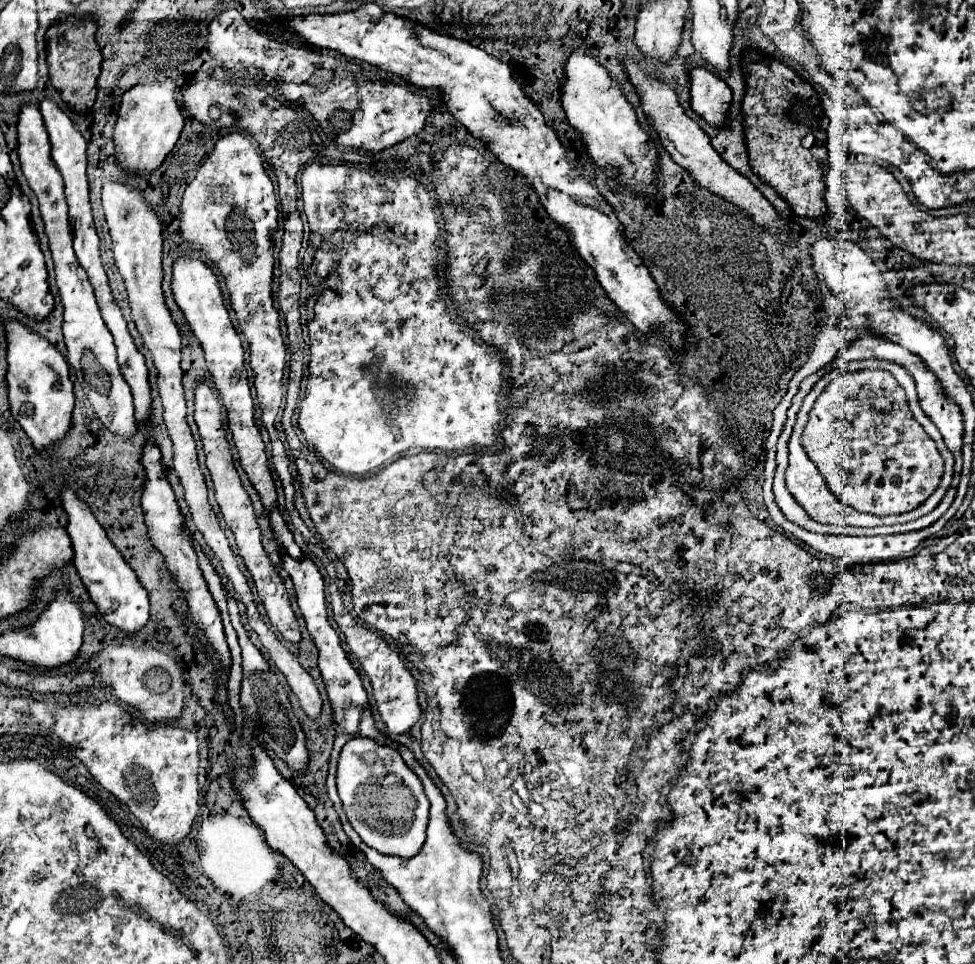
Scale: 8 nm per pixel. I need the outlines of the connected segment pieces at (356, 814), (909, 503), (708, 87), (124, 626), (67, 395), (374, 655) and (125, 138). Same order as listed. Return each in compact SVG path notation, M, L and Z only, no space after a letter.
M352 738L342 748L336 782L348 822L360 834L362 842L390 856L412 858L418 854L426 840L430 802L424 796L418 776L394 748L380 746L372 738Z
M886 370L844 372L818 396L802 432L802 446L836 498L866 514L902 514L924 502L944 476L944 458L924 428L912 418L902 386Z
M694 68L690 72L690 104L692 110L708 120L714 128L724 128L728 124L728 110L732 102L732 92L724 80L710 74L706 68Z
M68 488L62 490L62 506L68 514L68 528L66 532L72 538L74 544L74 566L92 598L96 604L98 612L104 616L104 620L128 634L134 634L142 630L150 618L148 612L148 594L142 588L140 580L136 578L136 572L124 562L124 556L112 546L108 536L104 534L104 528L98 524L90 508L76 498L76 494Z
M8 322L6 334L8 334L8 374L6 374L6 380L8 380L8 398L10 398L12 414L20 422L24 432L30 436L32 446L36 450L48 450L58 440L62 440L66 436L66 432L72 428L74 386L70 382L68 362L62 358L62 354L48 340L44 340L42 336L24 328L20 322Z
M332 602L332 612L334 612L334 618L340 622L340 630L346 634L346 644L358 656L364 672L368 674L368 678L372 682L376 704L378 704L380 716L388 728L388 732L390 734L408 732L422 714L420 704L418 704L418 688L416 688L416 680L414 680L412 672L402 662L400 654L396 650L392 650L380 634L376 634L374 630L368 630L368 628L360 628L360 624L354 618L350 618L350 614L344 610L342 602Z
M164 80L154 86L134 86L122 96L118 110L118 122L114 128L114 150L116 162L130 174L152 174L162 166L166 156L172 152L184 128L184 116L176 102L174 80Z

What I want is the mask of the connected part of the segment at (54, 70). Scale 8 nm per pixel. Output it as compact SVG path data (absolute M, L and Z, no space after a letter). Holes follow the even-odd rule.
M70 18L56 22L48 30L48 72L50 72L50 82L52 86L60 92L62 100L68 104L72 112L84 114L90 112L94 102L96 102L96 80L100 74L100 62L102 54L100 48L94 40L96 32L96 22L90 18ZM58 36L64 36L68 40L68 46L58 44Z

